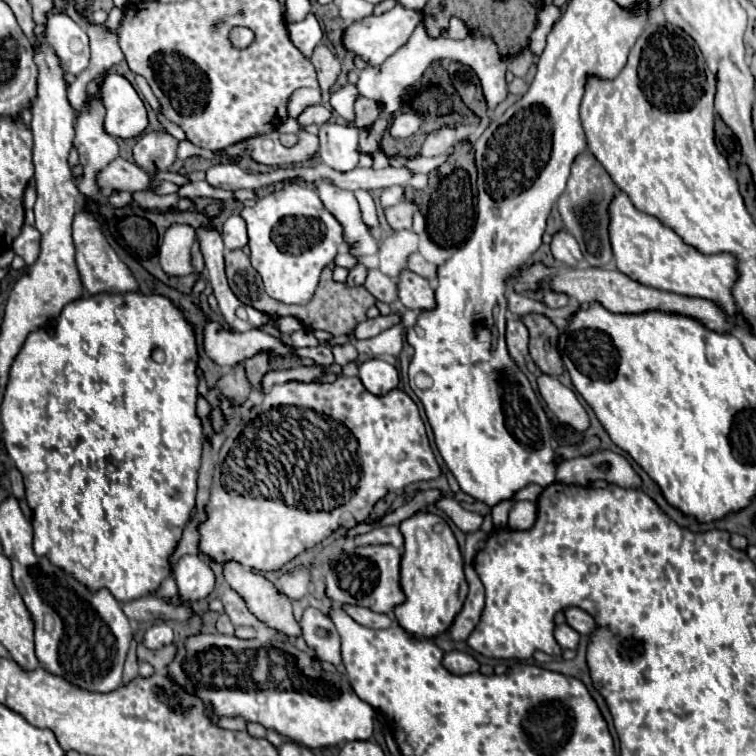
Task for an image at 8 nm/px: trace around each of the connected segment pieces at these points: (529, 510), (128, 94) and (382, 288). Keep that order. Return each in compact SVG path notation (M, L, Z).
M515 502L509 510L509 528L529 530L537 518L537 504L535 502Z
M103 72L99 76L95 76L89 84L87 84L87 98L93 100L95 96L99 96L101 104L105 106L105 132L111 134L113 138L137 138L139 134L145 132L147 128L147 110L145 104L141 100L141 96L135 92L135 88L131 86L131 82L119 74L113 72Z
M367 270L367 280L363 286L381 302L387 302L387 304L397 302L395 280L385 276L381 270Z

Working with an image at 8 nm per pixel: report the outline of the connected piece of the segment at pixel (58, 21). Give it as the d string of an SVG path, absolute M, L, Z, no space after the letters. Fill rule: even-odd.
M65 12L47 14L45 42L53 48L59 58L59 64L65 72L81 74L89 64L89 38L83 26L79 26Z

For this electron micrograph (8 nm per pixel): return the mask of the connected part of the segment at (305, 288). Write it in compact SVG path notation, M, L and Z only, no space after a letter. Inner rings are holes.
M291 182L285 188L267 194L263 198L259 198L255 202L255 206L251 208L243 208L241 216L247 224L247 246L249 246L249 258L253 268L259 272L259 276L263 278L263 286L265 292L285 304L305 304L307 300L311 300L317 282L319 282L319 274L321 270L333 262L337 248L343 244L343 228L341 224L335 220L335 216L323 206L321 198L317 196L317 190L307 186L307 184L297 184Z

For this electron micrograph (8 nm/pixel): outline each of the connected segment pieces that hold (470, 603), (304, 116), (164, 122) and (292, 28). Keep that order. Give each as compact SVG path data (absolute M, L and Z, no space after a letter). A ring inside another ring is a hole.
M465 564L465 576L467 576L467 584L469 584L469 594L467 594L467 600L465 600L461 612L455 616L455 620L449 628L449 636L455 642L467 640L467 636L477 626L479 616L483 612L483 604L485 604L485 588L471 564Z
M315 104L315 106L307 106L307 108L297 116L297 122L299 122L301 126L309 126L309 124L321 126L321 124L325 124L329 118L331 118L331 112L329 112L325 106Z
M157 112L157 120L159 120L159 124L167 130L167 132L171 132L177 140L185 140L185 136L183 136L183 130L177 126L177 124L173 124L173 122L169 122L161 112Z
M309 14L305 18L305 22L299 22L299 24L289 24L289 36L291 36L291 42L309 58L313 54L313 48L319 44L323 32L319 28L319 22L315 20L313 14Z

